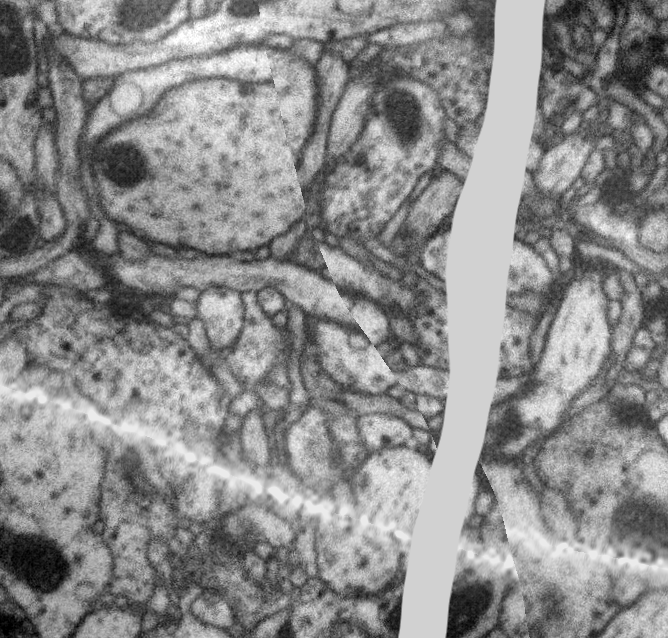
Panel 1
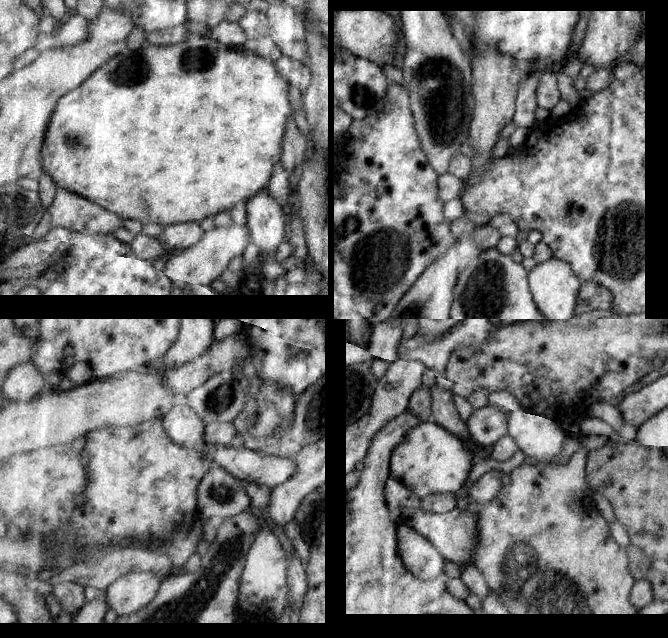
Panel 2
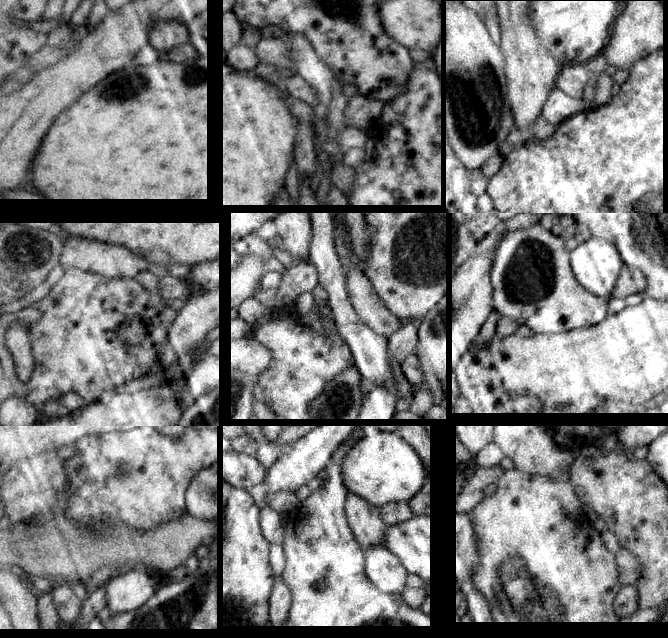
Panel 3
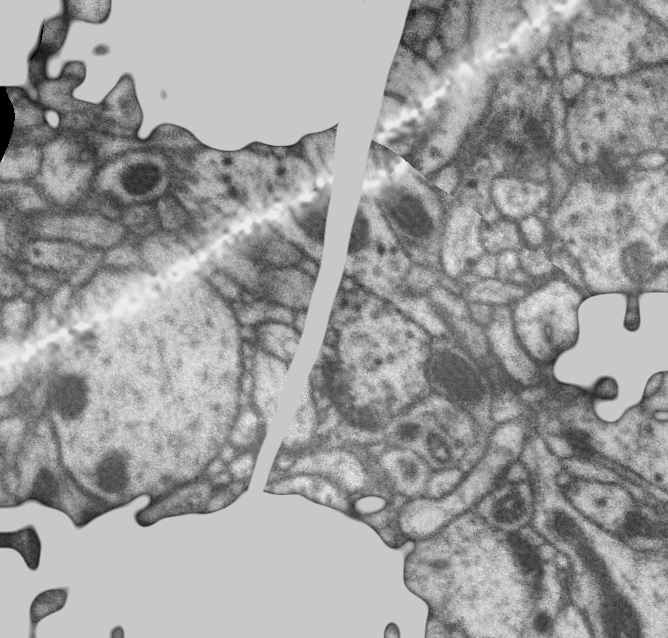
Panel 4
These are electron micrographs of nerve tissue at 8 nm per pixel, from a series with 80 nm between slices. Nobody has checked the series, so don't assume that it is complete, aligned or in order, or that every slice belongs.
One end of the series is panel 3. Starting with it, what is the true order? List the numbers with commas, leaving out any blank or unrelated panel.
3, 2, 4, 1

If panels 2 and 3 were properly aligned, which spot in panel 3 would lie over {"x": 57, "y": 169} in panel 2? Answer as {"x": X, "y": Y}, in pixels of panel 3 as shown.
{"x": 61, "y": 184}

